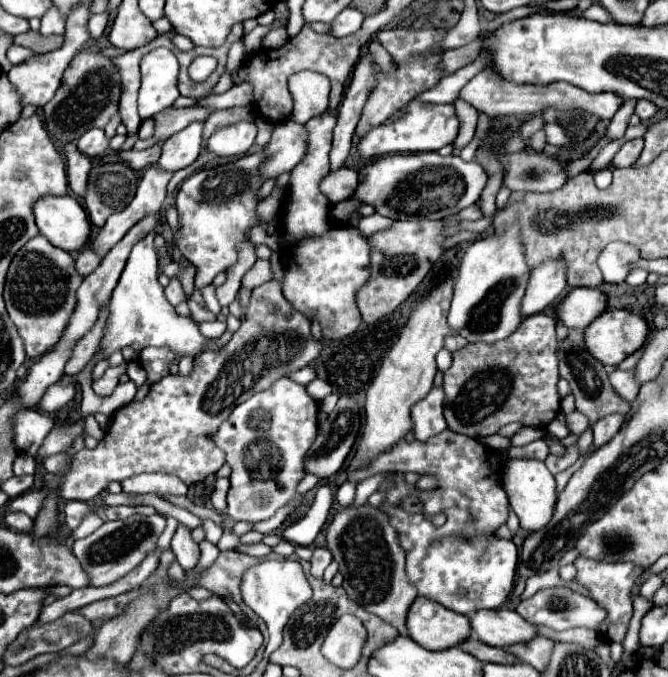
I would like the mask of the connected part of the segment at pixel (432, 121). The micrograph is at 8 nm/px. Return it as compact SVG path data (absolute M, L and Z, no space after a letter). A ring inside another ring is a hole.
M408 102L402 110L396 112L396 118L388 118L382 126L370 130L362 140L358 140L358 152L364 160L396 154L396 152L436 152L456 140L460 120L454 112L454 104L424 104L424 102Z

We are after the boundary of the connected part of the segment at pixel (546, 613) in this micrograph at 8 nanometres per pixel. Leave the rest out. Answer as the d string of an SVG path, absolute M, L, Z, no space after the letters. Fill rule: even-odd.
M546 588L536 592L532 598L522 600L516 608L516 612L530 624L544 624L552 630L568 630L568 628L588 628L588 630L598 630L600 624L606 620L606 610L598 606L594 600L584 598L582 594L572 592L570 588Z

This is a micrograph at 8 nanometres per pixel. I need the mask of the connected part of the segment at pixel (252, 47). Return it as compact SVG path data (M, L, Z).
M274 22L270 28L256 26L256 28L254 28L254 32L246 34L246 36L244 36L244 48L246 48L246 52L248 52L248 54L252 54L252 52L258 52L258 42L262 40L262 36L264 36L268 30L272 30L272 28L278 28L278 26L282 26L282 24L280 24L280 22Z

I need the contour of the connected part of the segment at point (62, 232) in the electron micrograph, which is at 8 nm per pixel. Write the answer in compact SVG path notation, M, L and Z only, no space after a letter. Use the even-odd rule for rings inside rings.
M42 196L32 206L38 230L66 252L78 250L90 234L90 222L74 196Z

